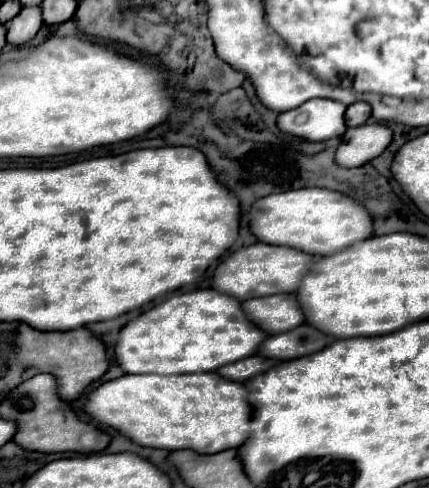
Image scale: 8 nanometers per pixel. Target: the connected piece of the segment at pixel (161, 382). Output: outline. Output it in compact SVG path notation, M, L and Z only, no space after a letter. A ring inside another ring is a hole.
M191 373L191 375L123 375L119 379L107 381L99 385L85 403L85 413L91 415L95 421L109 425L129 437L133 443L153 449L191 449L203 455L219 453L225 449L239 447L249 433L251 409L249 409L247 393L241 383L227 381L217 373Z

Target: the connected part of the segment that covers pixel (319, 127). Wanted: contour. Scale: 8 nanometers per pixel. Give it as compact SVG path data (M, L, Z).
M311 99L297 109L285 111L277 117L277 127L283 133L307 139L327 141L345 133L345 105L331 99Z

